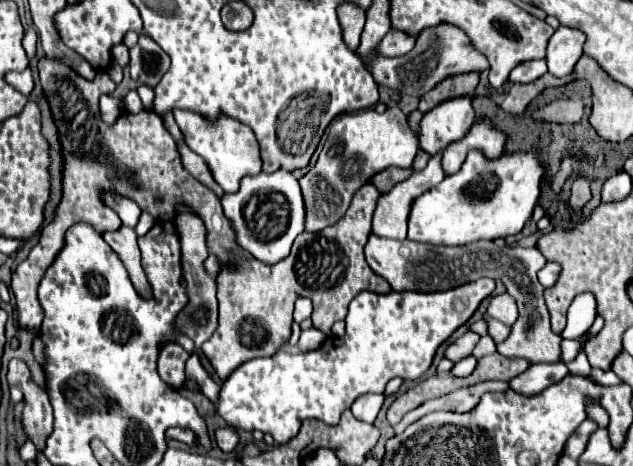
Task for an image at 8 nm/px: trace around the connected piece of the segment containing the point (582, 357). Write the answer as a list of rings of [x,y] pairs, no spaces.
[[[584,345],[581,347],[580,353],[567,365],[569,367],[569,371],[573,373],[573,375],[580,375],[583,377],[589,377],[589,373],[591,373],[591,365],[587,360],[586,353],[584,351]]]

